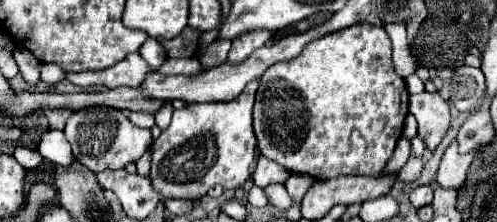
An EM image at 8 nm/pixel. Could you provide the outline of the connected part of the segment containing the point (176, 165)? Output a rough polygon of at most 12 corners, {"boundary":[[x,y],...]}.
{"boundary":[[255,84],[175,110],[151,146],[165,200],[239,188],[255,170]]}

